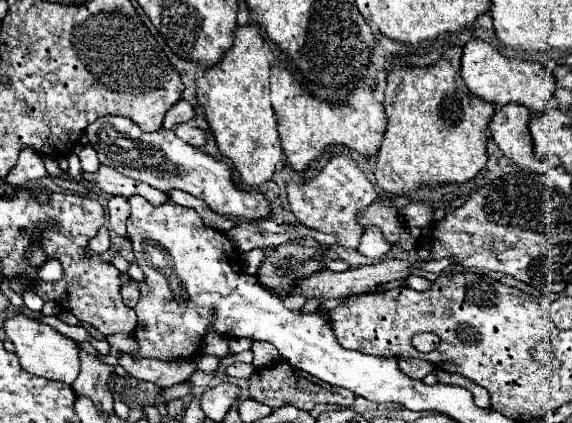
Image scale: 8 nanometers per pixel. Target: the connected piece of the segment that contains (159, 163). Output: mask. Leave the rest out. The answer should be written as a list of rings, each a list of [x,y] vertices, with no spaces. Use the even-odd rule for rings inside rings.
[[[104,116],[86,128],[86,136],[90,140],[90,146],[98,152],[100,164],[114,168],[128,178],[146,182],[162,192],[168,192],[172,188],[184,190],[196,198],[202,198],[210,210],[222,216],[240,218],[246,222],[272,218],[272,204],[262,192],[238,188],[232,180],[232,168],[224,160],[200,152],[186,142],[180,142],[180,138],[166,128],[154,134],[146,134],[130,118]]]

